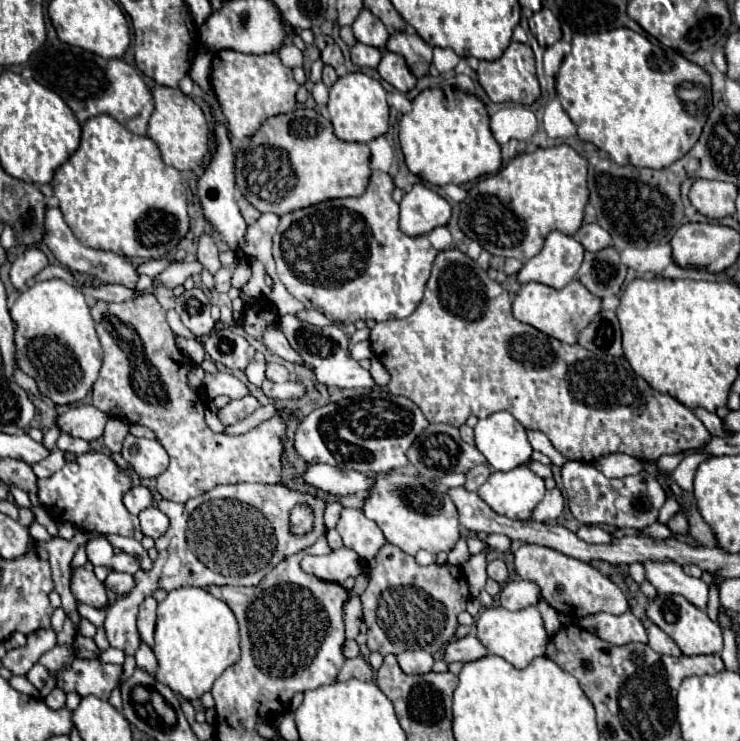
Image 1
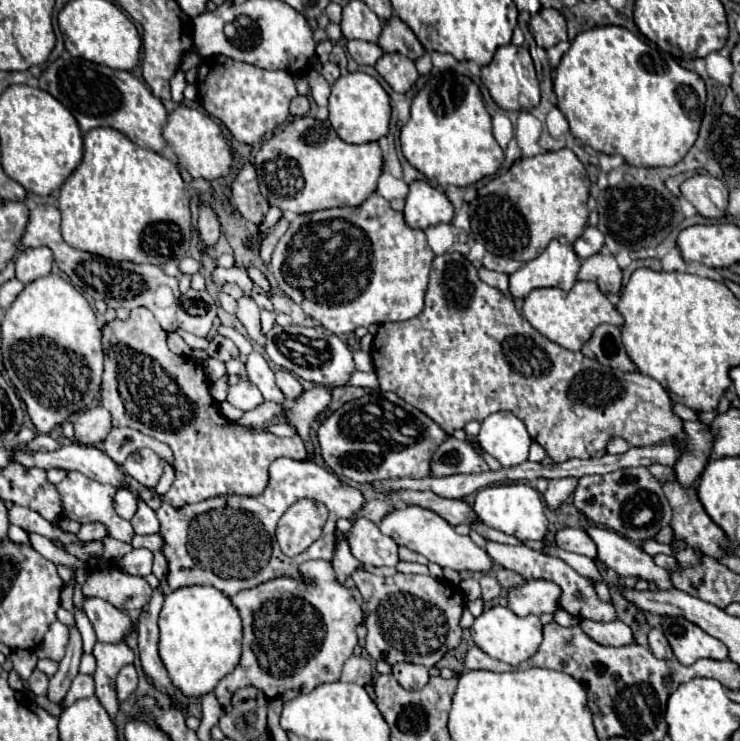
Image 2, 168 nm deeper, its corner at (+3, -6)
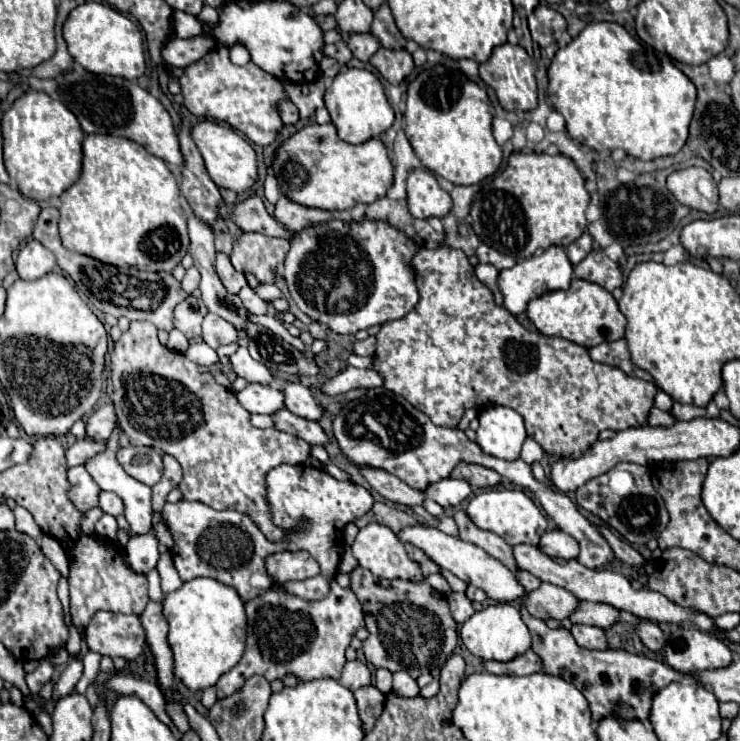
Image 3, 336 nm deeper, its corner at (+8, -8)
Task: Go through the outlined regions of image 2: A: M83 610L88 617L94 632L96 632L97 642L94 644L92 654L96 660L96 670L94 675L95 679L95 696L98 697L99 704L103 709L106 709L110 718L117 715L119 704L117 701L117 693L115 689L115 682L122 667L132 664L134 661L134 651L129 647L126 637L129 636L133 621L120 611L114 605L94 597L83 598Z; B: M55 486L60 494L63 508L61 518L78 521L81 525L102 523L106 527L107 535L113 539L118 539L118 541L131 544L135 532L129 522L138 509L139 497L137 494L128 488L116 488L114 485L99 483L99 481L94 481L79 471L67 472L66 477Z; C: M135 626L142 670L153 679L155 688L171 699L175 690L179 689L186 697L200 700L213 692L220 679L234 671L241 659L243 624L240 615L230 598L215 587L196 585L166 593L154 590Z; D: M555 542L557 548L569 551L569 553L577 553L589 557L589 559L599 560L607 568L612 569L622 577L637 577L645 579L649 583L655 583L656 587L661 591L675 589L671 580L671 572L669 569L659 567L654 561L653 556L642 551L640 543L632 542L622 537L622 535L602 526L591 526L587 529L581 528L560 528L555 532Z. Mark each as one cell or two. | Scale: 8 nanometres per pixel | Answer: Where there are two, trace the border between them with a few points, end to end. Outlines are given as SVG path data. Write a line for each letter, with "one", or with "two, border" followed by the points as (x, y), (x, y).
A: two, border (125, 639), (118, 642), (97, 642)
B: two, border (118, 488), (113, 497), (113, 509), (129, 521)
C: two, border (165, 593), (156, 621), (158, 627), (157, 647), (158, 656), (167, 677), (175, 689)
D: two, border (584, 530), (595, 545), (597, 559)

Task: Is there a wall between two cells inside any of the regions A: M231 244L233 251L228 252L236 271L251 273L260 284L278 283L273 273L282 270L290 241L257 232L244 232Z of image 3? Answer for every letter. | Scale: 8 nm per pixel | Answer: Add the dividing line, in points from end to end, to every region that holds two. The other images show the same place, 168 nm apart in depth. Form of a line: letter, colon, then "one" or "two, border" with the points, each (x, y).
A: one

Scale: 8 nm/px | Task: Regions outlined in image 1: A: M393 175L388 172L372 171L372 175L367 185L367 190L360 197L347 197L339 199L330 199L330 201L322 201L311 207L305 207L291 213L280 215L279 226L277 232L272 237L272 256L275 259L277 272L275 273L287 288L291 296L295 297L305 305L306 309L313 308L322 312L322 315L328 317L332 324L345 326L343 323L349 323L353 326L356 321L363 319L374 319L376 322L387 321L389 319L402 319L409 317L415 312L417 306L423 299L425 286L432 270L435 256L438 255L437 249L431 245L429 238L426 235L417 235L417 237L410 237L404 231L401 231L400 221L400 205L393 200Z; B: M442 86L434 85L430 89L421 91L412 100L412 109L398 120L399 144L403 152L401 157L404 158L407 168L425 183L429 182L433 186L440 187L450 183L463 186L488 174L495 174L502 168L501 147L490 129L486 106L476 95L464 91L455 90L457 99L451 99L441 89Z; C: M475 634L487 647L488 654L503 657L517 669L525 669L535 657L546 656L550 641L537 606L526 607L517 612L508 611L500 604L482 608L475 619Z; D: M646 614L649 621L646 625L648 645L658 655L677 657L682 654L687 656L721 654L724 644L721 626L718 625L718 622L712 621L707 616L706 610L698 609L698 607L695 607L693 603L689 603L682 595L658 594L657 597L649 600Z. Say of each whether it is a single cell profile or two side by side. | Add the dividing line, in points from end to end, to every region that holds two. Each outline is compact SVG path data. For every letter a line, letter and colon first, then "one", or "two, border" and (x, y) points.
A: one
B: one
C: one
D: two, border (649, 622), (654, 622), (677, 645), (681, 654)

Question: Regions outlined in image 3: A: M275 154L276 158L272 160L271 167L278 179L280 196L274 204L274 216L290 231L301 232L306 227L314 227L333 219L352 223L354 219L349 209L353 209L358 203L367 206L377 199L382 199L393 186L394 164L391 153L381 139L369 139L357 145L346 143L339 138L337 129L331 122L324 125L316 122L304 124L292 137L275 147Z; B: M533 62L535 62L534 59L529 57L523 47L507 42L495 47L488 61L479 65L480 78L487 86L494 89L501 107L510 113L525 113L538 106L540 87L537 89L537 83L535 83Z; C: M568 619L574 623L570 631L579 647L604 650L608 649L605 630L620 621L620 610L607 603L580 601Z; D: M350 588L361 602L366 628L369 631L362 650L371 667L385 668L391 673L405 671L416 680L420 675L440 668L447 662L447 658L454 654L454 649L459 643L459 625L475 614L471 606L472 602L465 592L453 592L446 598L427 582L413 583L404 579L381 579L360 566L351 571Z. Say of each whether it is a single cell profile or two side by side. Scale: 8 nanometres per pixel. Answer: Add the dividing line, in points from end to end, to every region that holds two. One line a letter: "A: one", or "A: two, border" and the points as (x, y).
A: two, border (280, 194), (282, 193), (293, 201), (306, 206), (327, 210), (348, 210)
B: one
C: two, border (574, 624), (592, 624), (604, 630)
D: two, border (448, 598), (447, 604), (450, 615), (459, 624)

